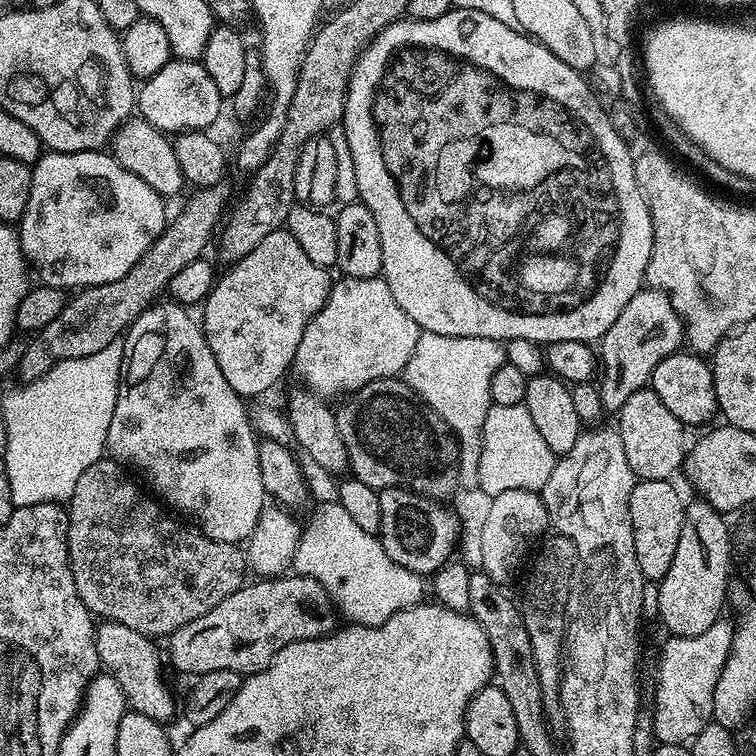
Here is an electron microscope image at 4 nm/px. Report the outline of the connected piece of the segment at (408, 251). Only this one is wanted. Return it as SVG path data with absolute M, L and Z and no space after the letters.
M453 7L442 18L430 18L429 20L413 20L401 18L395 20L390 26L386 26L377 36L368 43L368 47L360 53L356 64L352 67L352 77L348 80L348 93L344 103L344 118L342 121L342 139L350 146L350 158L354 158L354 178L358 178L359 203L366 205L370 214L374 214L374 222L378 226L378 234L382 238L382 266L384 271L382 279L390 286L390 294L394 294L394 302L414 318L414 322L426 332L434 334L446 334L447 336L473 336L474 338L490 338L507 342L514 338L526 338L533 340L541 346L547 346L563 340L583 340L585 342L599 341L601 336L614 326L618 314L626 307L626 302L634 298L640 289L645 287L644 275L646 266L650 262L650 250L654 242L654 230L650 210L646 206L646 198L642 198L642 190L638 190L638 178L634 178L634 162L631 161L630 150L611 125L605 105L596 101L592 88L583 80L577 69L566 66L562 58L558 58L546 46L542 46L533 40L531 36L511 28L496 18L490 17L479 10L462 9Z

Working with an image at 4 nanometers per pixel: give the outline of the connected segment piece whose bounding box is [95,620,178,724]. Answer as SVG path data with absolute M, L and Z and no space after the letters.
M104 620L96 627L95 648L98 650L101 667L118 682L129 707L164 724L178 712L178 704L175 704L164 682L162 654L161 651L159 654L155 644L151 637L138 633L130 626L123 626L122 623Z

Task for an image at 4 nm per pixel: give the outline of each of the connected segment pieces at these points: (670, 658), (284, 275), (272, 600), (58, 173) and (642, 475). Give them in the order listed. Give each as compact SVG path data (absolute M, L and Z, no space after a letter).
M721 618L704 630L702 634L692 636L667 637L663 644L656 666L656 690L654 692L654 710L651 711L653 735L661 744L683 744L693 741L712 720L714 689L718 677L725 666L735 632L733 623Z
M287 227L266 234L250 254L229 268L232 269L213 283L212 291L203 301L204 337L210 346L210 354L214 354L214 362L218 362L226 382L234 386L236 393L242 398L260 396L270 391L295 365L298 342L302 342L302 334L306 334L306 326L314 314L318 314L327 302L334 280L328 277L329 269L310 262L310 257L302 251L302 246L298 246L294 234L290 234Z
M285 574L282 576L273 576L271 578L260 578L255 581L257 584L252 584L252 582L245 583L243 588L239 588L234 594L230 594L230 598L226 598L222 602L218 602L218 606L214 606L214 610L210 610L210 614L202 614L202 618L194 618L194 622L190 622L186 626L182 626L178 630L174 630L171 636L167 637L166 644L168 644L168 654L166 650L166 656L169 660L172 659L172 664L174 667L177 668L180 672L189 672L189 677L195 678L197 676L201 676L202 674L206 674L210 670L234 670L235 672L239 672L241 674L251 674L254 672L261 672L263 668L266 666L270 666L270 662L274 658L274 654L278 654L278 650L282 650L282 646L290 646L290 642L302 642L303 640L313 640L314 638L318 638L319 636L327 636L330 632L335 632L338 627L338 621L336 621L336 616L338 620L338 612L337 609L334 607L332 600L326 594L326 590L322 587L318 582L314 582L314 578L310 578L309 576L297 576L295 574Z
M104 150L94 152L54 152L45 151L35 164L31 165L32 181L30 182L30 202L26 202L24 216L18 222L18 235L20 238L20 249L24 252L24 259L40 275L40 284L48 284L51 288L62 288L65 290L81 290L86 288L102 286L104 283L117 282L124 274L149 250L159 235L162 234L170 221L170 212L164 209L165 197L160 196L138 174L126 170L114 157Z
M651 386L639 388L637 392L630 394L630 398L626 398L626 402L620 407L618 419L622 450L637 481L672 480L675 472L679 473L683 469L686 455L686 425L678 422L674 414L670 414L670 409L662 403L658 394L654 394Z

